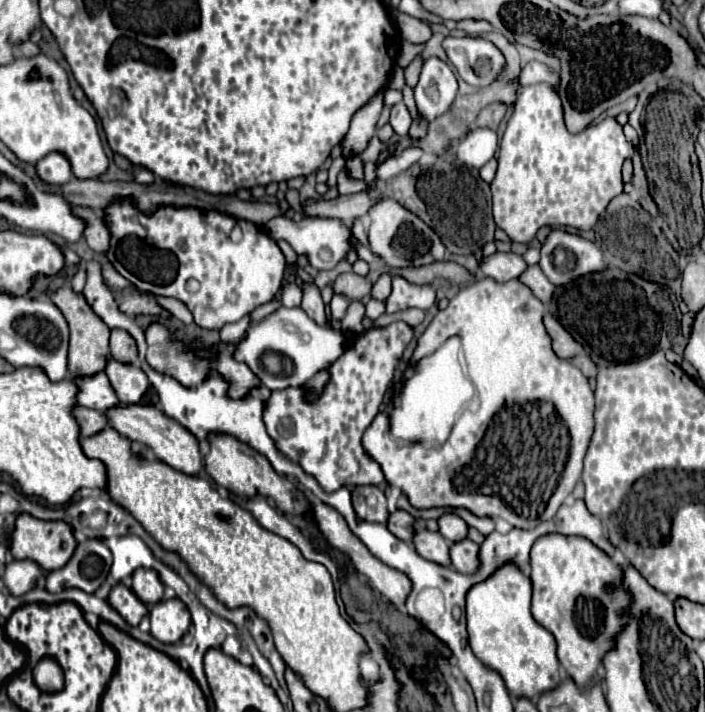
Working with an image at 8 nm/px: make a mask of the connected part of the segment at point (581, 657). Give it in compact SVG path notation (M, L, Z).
M564 534L540 536L530 550L530 568L534 586L532 616L552 632L558 644L560 664L568 676L584 688L594 680L602 656L612 648L612 638L622 630L622 624L626 624L626 604L630 604L630 596L620 588L612 594L604 592L606 584L620 584L622 568L600 548L594 548L590 540Z

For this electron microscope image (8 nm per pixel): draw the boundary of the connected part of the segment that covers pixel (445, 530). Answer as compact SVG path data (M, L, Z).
M446 512L446 514L442 514L438 518L438 530L440 530L440 534L448 542L458 542L458 540L464 540L466 538L468 526L466 526L466 522L460 516L456 516L452 512Z

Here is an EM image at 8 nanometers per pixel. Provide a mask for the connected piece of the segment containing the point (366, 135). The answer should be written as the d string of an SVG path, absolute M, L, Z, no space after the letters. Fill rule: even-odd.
M386 86L380 88L354 116L352 116L352 124L350 130L342 142L344 148L344 156L350 156L350 152L362 152L368 144L368 140L376 134L376 122L380 118L382 112L382 102L384 102L384 92Z

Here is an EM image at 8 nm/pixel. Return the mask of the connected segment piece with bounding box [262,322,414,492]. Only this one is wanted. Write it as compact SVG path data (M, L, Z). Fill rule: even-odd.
M392 322L386 328L370 328L354 334L346 340L344 354L326 368L330 380L316 400L306 398L306 388L286 388L274 390L264 402L262 420L268 436L288 460L314 476L324 492L360 484L386 486L382 468L362 446L362 436L380 412L384 394L412 338L414 328L406 322Z

